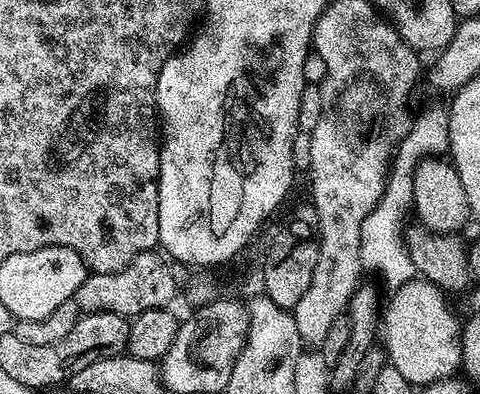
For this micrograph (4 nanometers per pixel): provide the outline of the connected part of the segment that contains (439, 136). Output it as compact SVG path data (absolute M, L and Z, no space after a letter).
M444 107L431 108L423 113L417 121L409 128L409 133L401 140L401 145L396 145L391 156L391 167L389 175L385 181L385 189L379 198L376 206L365 218L363 218L363 230L361 231L361 267L381 275L383 283L389 290L396 290L405 285L406 279L414 275L413 263L409 260L409 255L405 249L405 238L403 235L403 223L405 218L405 208L413 203L413 172L417 168L417 163L430 155L441 154L449 147L449 113Z

